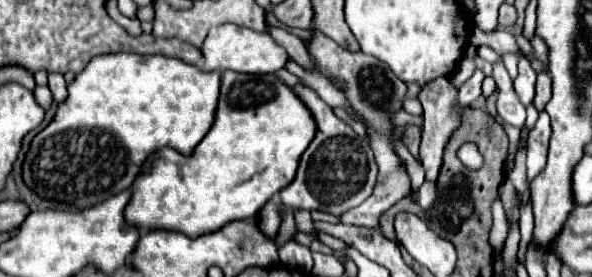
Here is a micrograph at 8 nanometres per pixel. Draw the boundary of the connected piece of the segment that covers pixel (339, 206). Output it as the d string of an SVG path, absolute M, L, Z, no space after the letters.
M296 84L292 90L310 110L316 122L316 136L304 150L294 180L284 190L280 190L280 200L288 208L292 206L304 210L322 210L340 216L346 210L362 204L372 194L378 176L372 148L352 130L350 124L340 120L334 108L330 108L310 86Z

